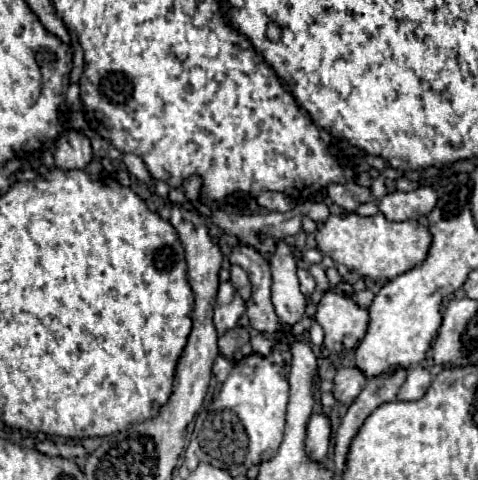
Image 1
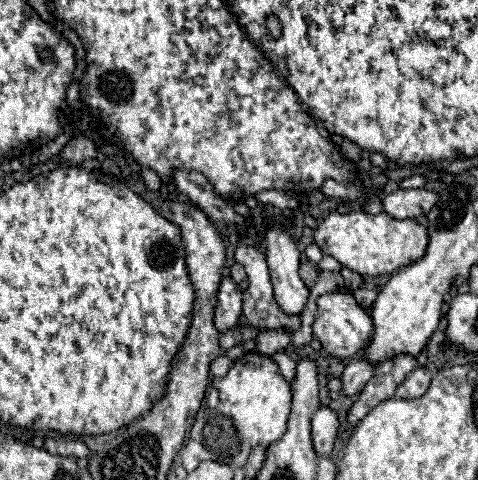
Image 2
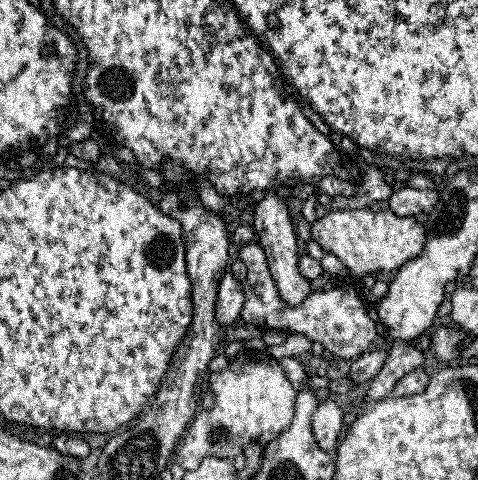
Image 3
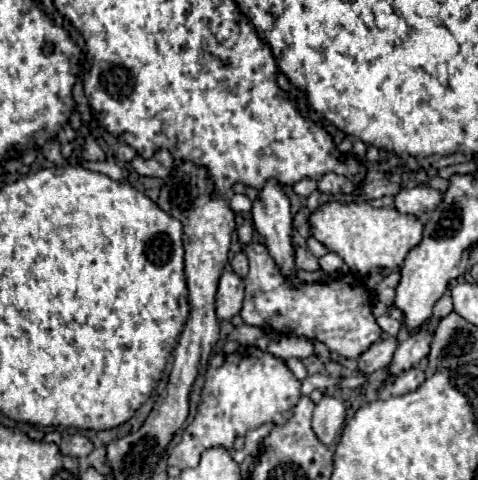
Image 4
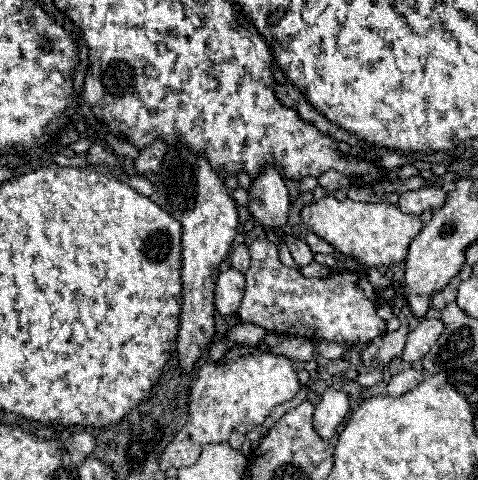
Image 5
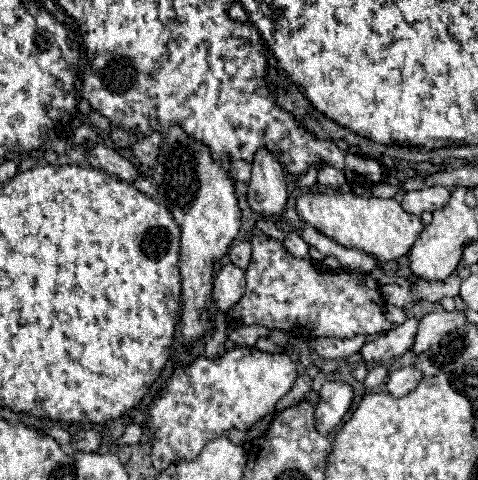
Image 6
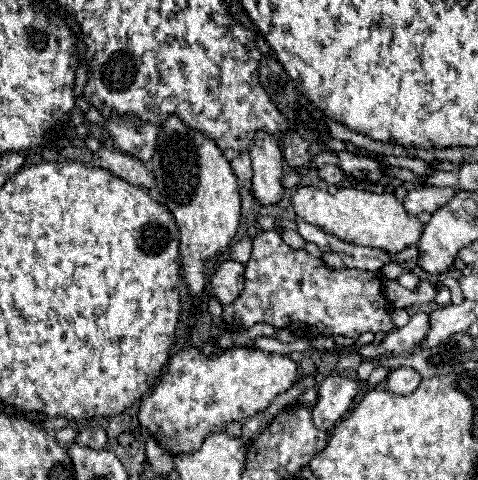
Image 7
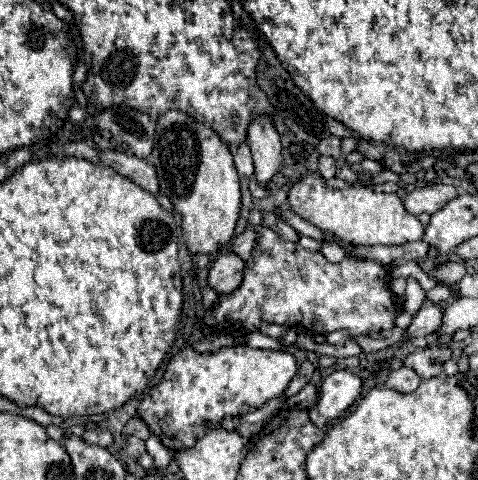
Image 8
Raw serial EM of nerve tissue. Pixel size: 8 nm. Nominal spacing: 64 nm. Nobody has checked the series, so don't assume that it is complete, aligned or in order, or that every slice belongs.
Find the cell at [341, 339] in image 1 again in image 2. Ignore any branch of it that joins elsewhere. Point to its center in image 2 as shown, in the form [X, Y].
[343, 327]

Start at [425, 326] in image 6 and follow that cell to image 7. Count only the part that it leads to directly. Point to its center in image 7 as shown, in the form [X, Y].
[446, 321]

